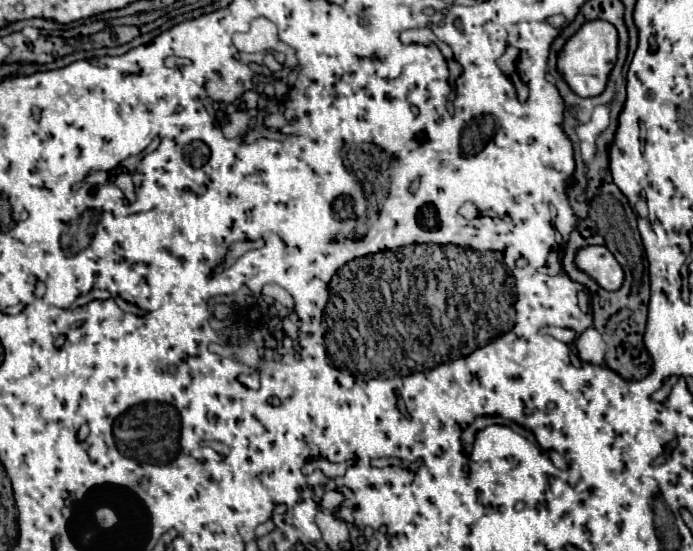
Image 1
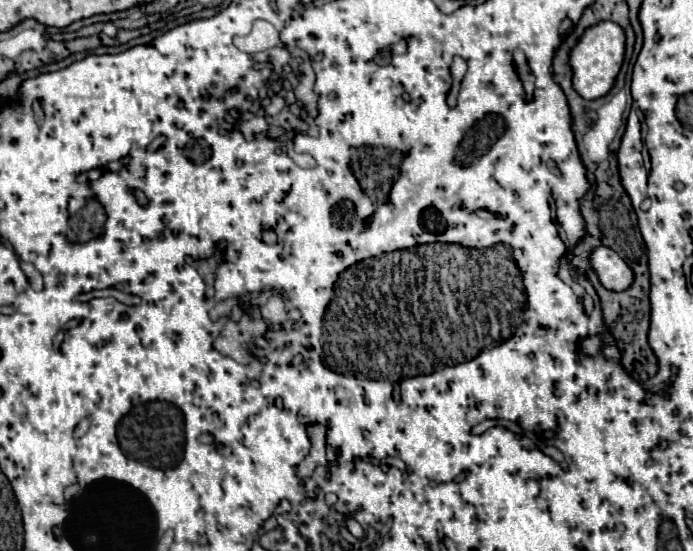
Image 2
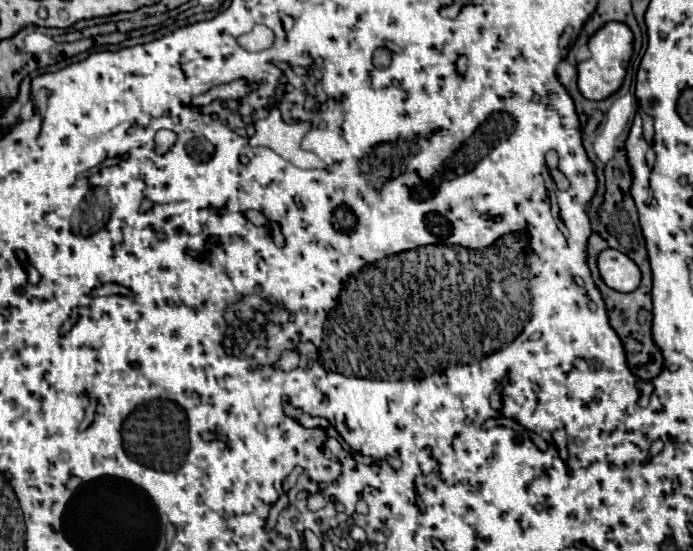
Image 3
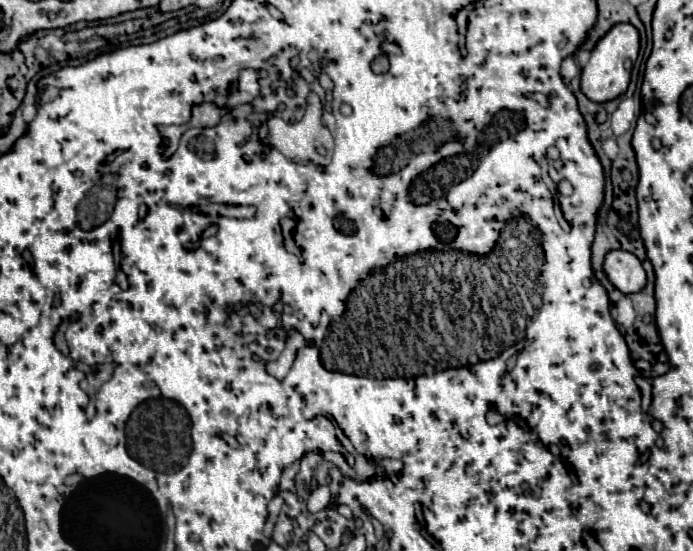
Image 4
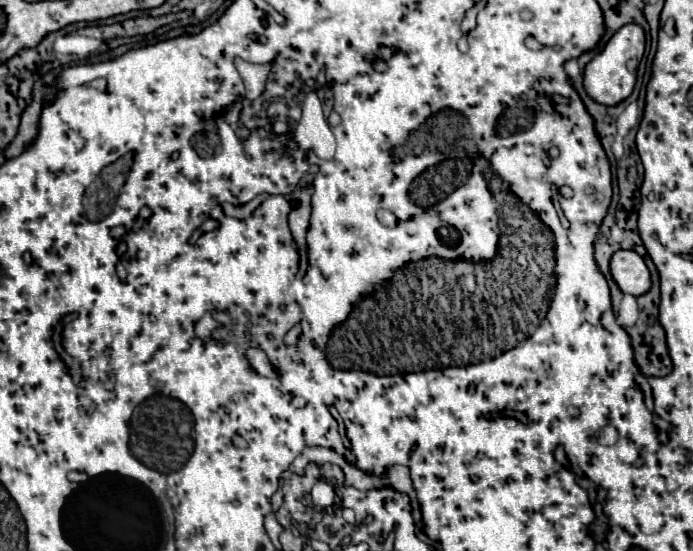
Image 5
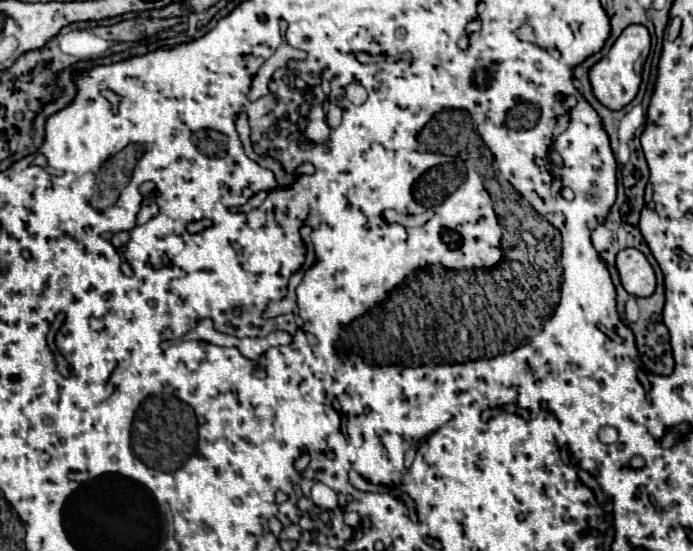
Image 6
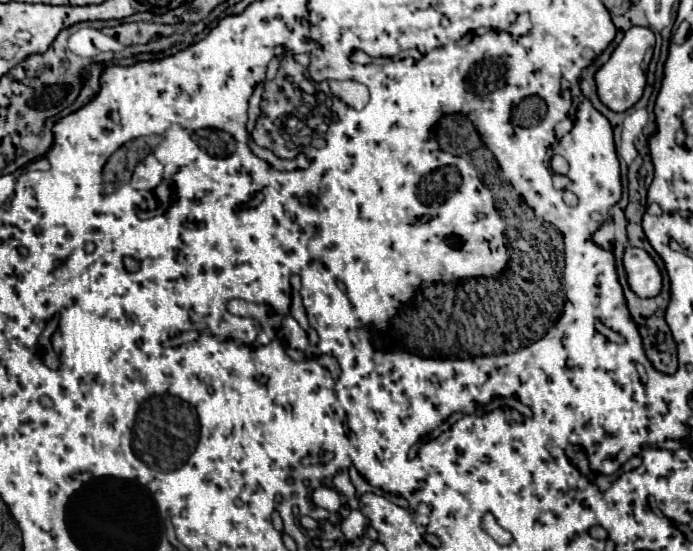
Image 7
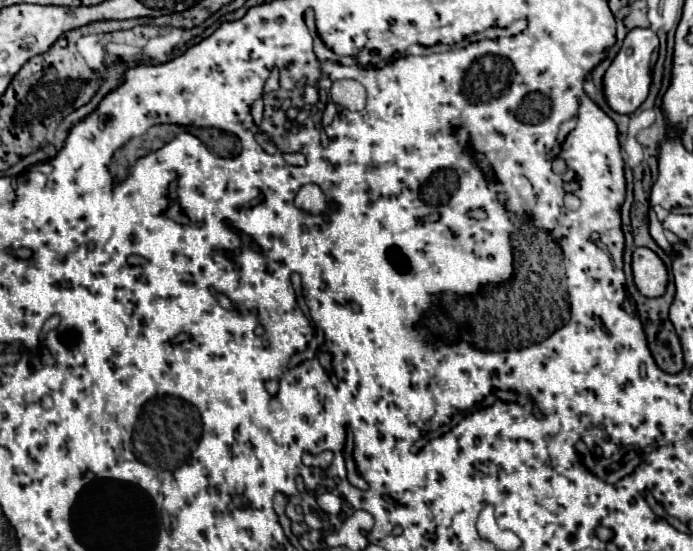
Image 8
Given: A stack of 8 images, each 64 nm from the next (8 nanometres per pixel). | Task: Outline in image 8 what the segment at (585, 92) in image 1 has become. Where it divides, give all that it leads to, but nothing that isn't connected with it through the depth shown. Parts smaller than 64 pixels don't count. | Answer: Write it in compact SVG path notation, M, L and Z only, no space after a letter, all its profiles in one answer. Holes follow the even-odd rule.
M634 28L628 32L618 56L610 64L606 76L604 76L604 94L610 104L610 108L618 114L634 114L640 104L648 98L652 74L650 74L650 58L654 52L658 52L660 40L650 28Z

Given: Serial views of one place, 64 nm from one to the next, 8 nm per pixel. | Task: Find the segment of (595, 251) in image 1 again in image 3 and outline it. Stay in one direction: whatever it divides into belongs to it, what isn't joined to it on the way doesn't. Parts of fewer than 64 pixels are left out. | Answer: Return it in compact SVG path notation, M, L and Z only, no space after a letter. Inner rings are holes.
M604 250L598 258L604 282L618 292L634 292L640 286L642 272L632 258L618 250Z

